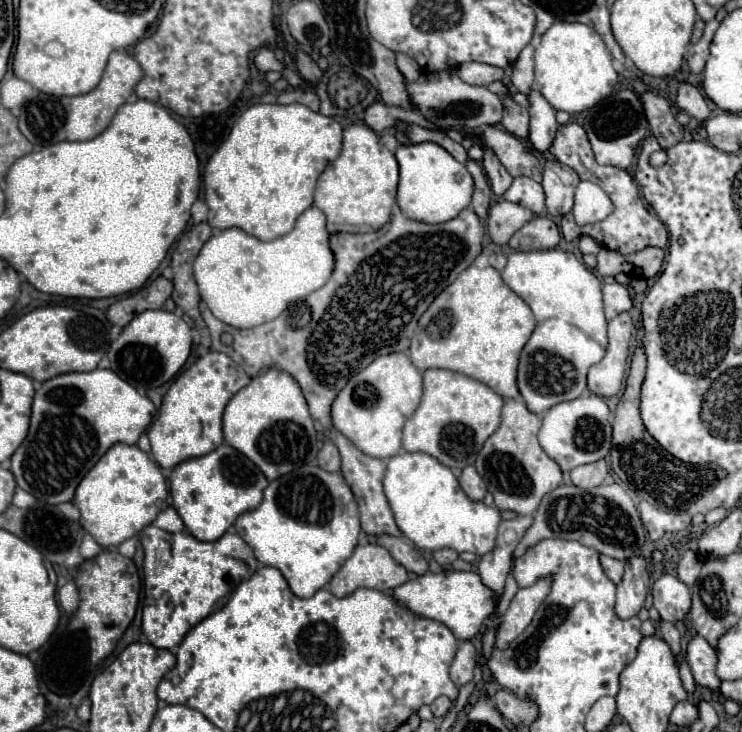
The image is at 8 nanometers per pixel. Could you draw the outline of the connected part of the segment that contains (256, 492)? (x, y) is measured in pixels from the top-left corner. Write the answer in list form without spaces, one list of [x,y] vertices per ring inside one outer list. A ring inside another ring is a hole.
[[[228,444],[218,446],[206,456],[180,462],[170,476],[170,492],[176,512],[184,520],[188,532],[204,542],[218,540],[240,514],[256,508],[266,486],[268,480],[260,468]]]

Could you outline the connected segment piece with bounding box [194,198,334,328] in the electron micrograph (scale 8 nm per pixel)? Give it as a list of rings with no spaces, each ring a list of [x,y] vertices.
[[[312,198],[312,206],[306,208],[300,214],[300,218],[296,220],[296,226],[292,228],[292,232],[288,232],[286,236],[280,236],[276,240],[262,242],[262,240],[246,234],[240,228],[228,228],[228,230],[214,234],[202,246],[200,254],[194,260],[194,278],[196,278],[202,300],[206,302],[206,306],[218,320],[222,320],[224,324],[234,326],[234,328],[260,326],[264,322],[274,320],[290,304],[306,298],[308,294],[316,292],[318,288],[322,288],[328,282],[332,268],[334,268],[334,254],[328,246],[330,234],[326,230],[326,216],[322,210],[318,210],[314,206],[313,202],[314,198]]]

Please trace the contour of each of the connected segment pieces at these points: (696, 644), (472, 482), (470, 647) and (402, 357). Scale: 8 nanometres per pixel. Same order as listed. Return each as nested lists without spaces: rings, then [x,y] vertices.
[[[694,636],[688,642],[686,660],[692,668],[694,680],[700,686],[706,686],[710,690],[718,690],[720,678],[716,676],[716,652],[702,636]]]
[[[474,466],[464,468],[458,480],[460,480],[462,490],[464,490],[472,500],[482,500],[482,498],[484,498],[484,494],[486,494],[486,484],[484,484],[484,480],[480,478],[480,474],[476,472]]]
[[[468,640],[462,642],[462,646],[458,648],[458,652],[454,656],[454,662],[450,666],[450,678],[456,686],[464,686],[472,680],[476,660],[478,660],[478,654],[476,654],[474,644],[468,642]]]
[[[410,351],[378,356],[340,390],[332,404],[332,424],[356,448],[374,458],[390,458],[402,450],[402,426],[422,396],[422,372],[410,362]]]

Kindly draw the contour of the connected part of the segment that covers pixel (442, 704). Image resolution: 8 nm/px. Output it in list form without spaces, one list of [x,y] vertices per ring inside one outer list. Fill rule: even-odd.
[[[438,696],[438,698],[430,704],[434,716],[444,716],[444,714],[450,710],[450,706],[452,706],[452,700],[448,700],[446,696]]]

